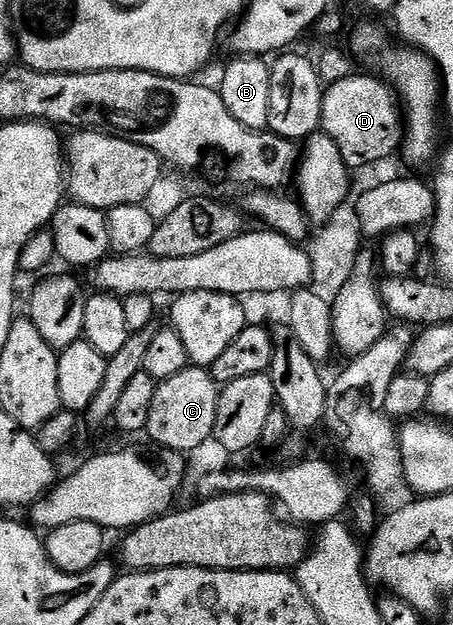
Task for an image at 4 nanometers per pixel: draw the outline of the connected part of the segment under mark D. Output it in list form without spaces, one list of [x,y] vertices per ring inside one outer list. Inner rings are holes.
[[[352,75],[339,79],[324,90],[321,98],[321,128],[333,142],[332,148],[341,154],[350,170],[365,169],[385,161],[403,145],[403,125],[394,94],[380,76]]]

